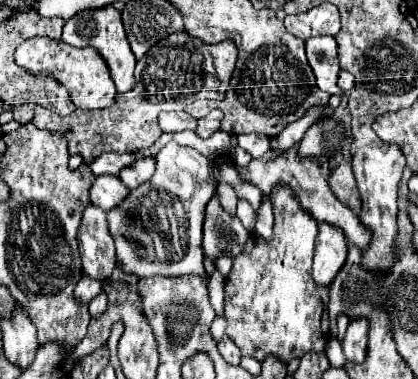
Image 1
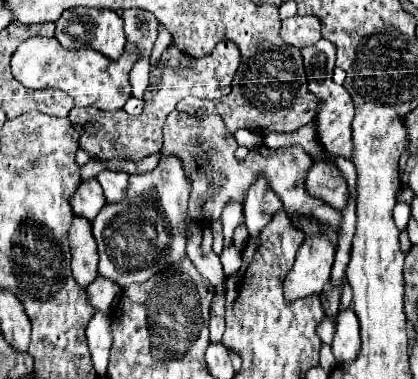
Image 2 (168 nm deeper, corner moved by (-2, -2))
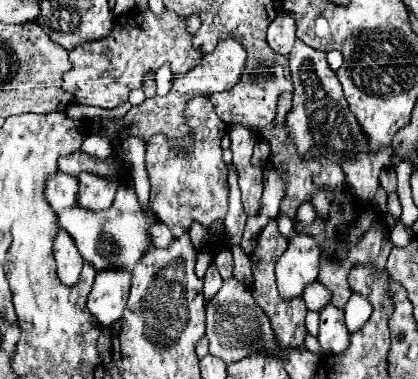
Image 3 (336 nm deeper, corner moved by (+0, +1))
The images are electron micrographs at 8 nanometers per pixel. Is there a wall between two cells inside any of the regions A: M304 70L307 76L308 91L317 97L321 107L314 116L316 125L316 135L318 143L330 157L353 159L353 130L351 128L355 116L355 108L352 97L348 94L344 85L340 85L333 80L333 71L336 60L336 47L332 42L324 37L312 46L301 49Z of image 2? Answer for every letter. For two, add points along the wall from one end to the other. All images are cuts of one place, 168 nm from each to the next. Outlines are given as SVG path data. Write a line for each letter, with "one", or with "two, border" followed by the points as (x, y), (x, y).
A: one

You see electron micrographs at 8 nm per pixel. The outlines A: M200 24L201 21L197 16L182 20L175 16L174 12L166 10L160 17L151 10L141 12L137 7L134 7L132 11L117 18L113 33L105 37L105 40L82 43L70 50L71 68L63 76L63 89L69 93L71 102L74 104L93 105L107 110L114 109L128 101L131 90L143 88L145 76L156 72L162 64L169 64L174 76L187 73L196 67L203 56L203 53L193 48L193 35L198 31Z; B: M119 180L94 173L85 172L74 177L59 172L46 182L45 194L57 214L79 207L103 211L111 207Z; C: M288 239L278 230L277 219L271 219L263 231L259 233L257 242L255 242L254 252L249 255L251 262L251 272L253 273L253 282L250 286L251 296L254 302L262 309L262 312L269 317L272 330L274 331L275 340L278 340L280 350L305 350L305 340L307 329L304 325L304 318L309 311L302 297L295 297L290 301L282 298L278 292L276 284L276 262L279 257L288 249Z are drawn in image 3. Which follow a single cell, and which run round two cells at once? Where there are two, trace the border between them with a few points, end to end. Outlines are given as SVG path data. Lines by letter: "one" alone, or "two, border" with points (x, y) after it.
A: one
B: two, border (77, 177), (80, 183), (80, 190), (78, 192), (79, 206)
C: one

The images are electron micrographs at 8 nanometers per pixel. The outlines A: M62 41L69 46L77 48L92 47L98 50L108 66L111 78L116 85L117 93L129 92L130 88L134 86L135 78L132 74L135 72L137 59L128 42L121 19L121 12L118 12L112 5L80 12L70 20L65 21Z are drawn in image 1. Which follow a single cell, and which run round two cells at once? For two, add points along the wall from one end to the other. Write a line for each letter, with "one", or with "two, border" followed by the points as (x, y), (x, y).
A: one

